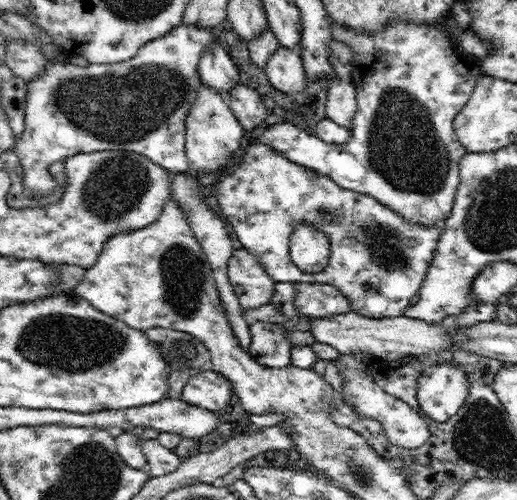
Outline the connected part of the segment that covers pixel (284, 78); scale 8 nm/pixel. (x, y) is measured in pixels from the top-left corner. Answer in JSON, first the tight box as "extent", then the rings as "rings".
{"extent":[265,45,308,95],"rings":[[[282,45],[277,47],[277,51],[269,57],[265,71],[273,88],[283,94],[299,95],[305,93],[305,89],[308,87],[301,54],[297,55],[288,47]]]}

